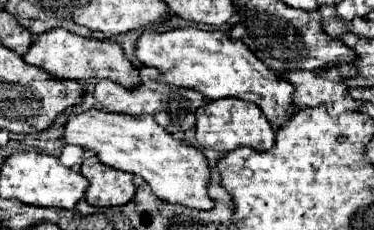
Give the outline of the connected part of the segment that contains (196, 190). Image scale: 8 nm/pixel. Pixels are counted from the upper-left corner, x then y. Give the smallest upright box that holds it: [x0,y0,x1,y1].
[65,110,215,210]

